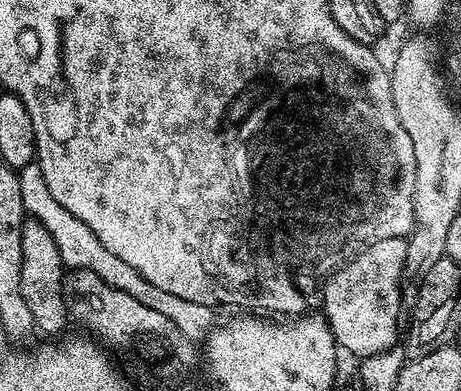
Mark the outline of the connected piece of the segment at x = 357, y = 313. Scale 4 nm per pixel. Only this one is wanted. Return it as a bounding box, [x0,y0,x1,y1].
[323,238,408,359]

